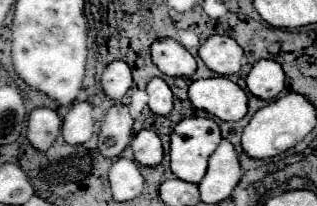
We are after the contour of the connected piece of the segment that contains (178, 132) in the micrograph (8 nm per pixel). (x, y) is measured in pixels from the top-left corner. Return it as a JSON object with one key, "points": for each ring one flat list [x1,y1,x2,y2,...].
{"points":[[186,117,170,135,170,169,178,179,200,183,208,157,222,141,220,127,210,117]]}

